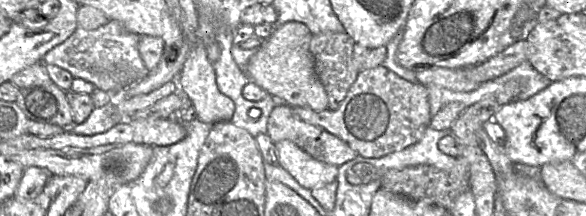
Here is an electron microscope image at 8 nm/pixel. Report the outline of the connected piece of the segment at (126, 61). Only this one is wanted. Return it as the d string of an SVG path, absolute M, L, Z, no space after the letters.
M108 20L107 23L105 23L103 26L94 29L94 30L85 30L81 27L77 27L75 29L75 31L73 32L73 34L67 38L64 42L62 42L61 44L55 46L54 48L52 48L51 50L49 50L44 56L42 61L44 62L44 64L51 64L51 65L56 65L58 67L61 67L67 71L69 71L72 76L74 78L81 78L83 80L86 80L90 83L92 83L97 89L100 89L102 91L105 91L109 94L110 96L110 102L112 100L116 101L119 100L121 98L131 98L131 97L123 97L123 92L133 83L139 81L140 79L142 79L149 71L147 70L141 56L139 53L139 49L138 49L138 44L139 44L139 40L140 40L140 35L136 34L136 33L132 33L130 31L128 31L122 23L120 23L117 20Z

